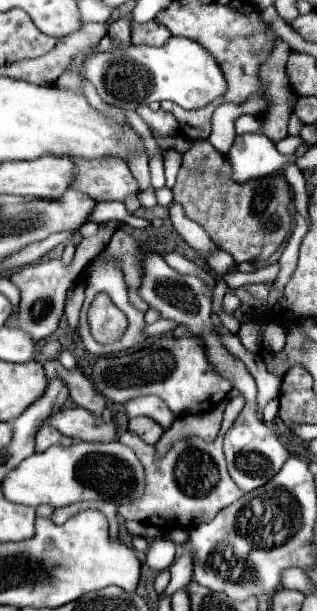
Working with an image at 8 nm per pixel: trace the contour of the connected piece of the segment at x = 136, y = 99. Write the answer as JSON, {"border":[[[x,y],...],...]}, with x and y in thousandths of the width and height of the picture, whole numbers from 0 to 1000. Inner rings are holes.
{"border":[[[536,59],[524,75],[397,75],[265,92],[265,128],[284,131],[309,157],[391,180],[429,180],[473,167],[536,164],[587,180],[644,177],[713,151],[700,115],[625,69]]]}

